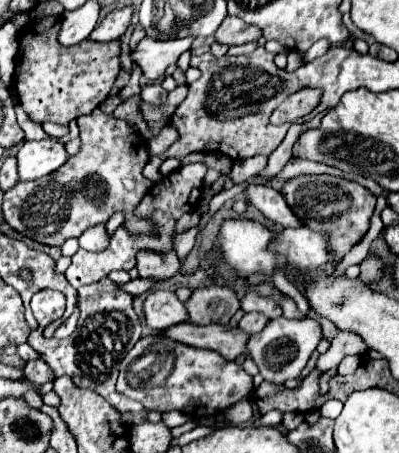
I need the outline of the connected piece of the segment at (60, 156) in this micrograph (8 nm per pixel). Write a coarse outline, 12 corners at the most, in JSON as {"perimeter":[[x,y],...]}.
{"perimeter":[[24,142],[16,158],[20,180],[58,170],[62,142]]}

